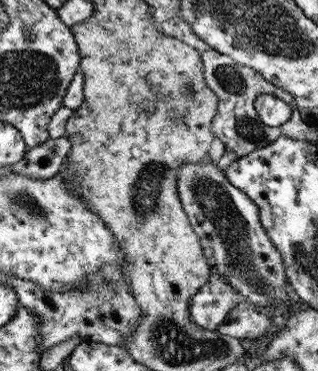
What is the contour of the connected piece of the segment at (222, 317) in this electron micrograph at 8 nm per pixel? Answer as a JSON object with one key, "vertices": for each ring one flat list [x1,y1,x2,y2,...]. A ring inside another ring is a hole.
{"vertices":[[211,273,206,285,191,297,188,313,191,320,200,327,216,330,227,320,231,309,235,308,238,302,250,301,229,285,223,275]]}

